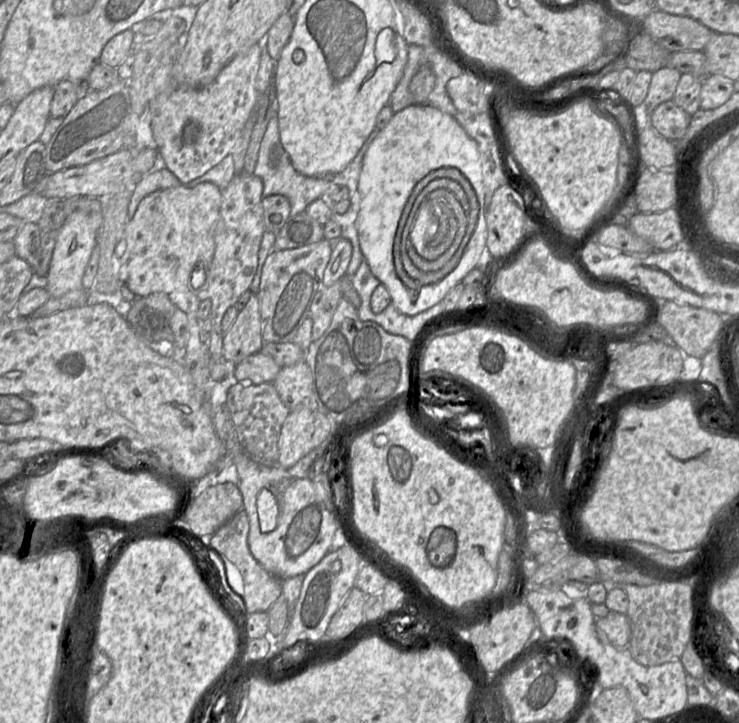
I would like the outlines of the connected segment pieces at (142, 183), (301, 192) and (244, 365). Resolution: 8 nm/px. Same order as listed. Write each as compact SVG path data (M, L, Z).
M165 167L160 169L152 169L138 181L132 191L128 205L128 219L133 217L140 201L148 194L157 190L174 188L179 185L182 185L182 183Z
M262 142L254 175L263 182L263 197L270 195L285 196L291 206L290 217L305 211L305 208L331 187L336 185L329 179L308 177L297 172L287 154L271 159L272 145Z
M261 352L243 359L235 365L234 375L243 384L272 383L281 367Z

